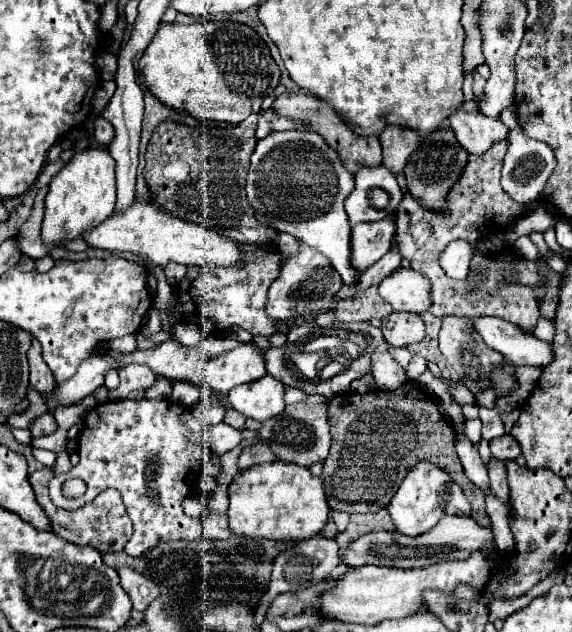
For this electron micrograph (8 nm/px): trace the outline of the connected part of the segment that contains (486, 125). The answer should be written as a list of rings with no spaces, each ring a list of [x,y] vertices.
[[[475,100],[465,102],[461,110],[449,118],[449,124],[457,142],[461,142],[469,154],[483,154],[495,142],[507,140],[509,136],[509,128],[481,114]]]

